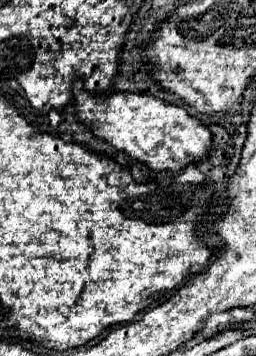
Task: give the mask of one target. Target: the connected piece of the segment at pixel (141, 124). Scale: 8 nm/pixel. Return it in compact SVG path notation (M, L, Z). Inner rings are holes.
M80 81L72 83L74 107L78 119L92 129L98 139L112 143L116 149L126 151L130 157L140 159L150 169L178 171L190 163L204 159L210 151L212 135L198 119L190 117L182 107L168 105L158 97L138 95L128 91L114 91L110 95L92 95Z

